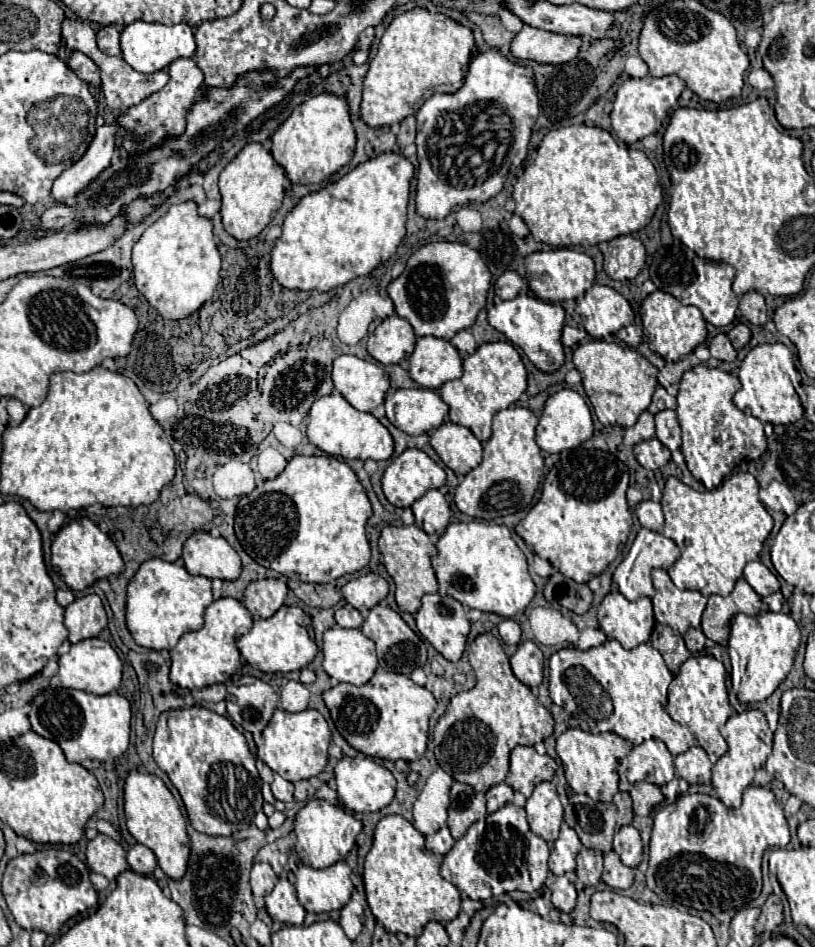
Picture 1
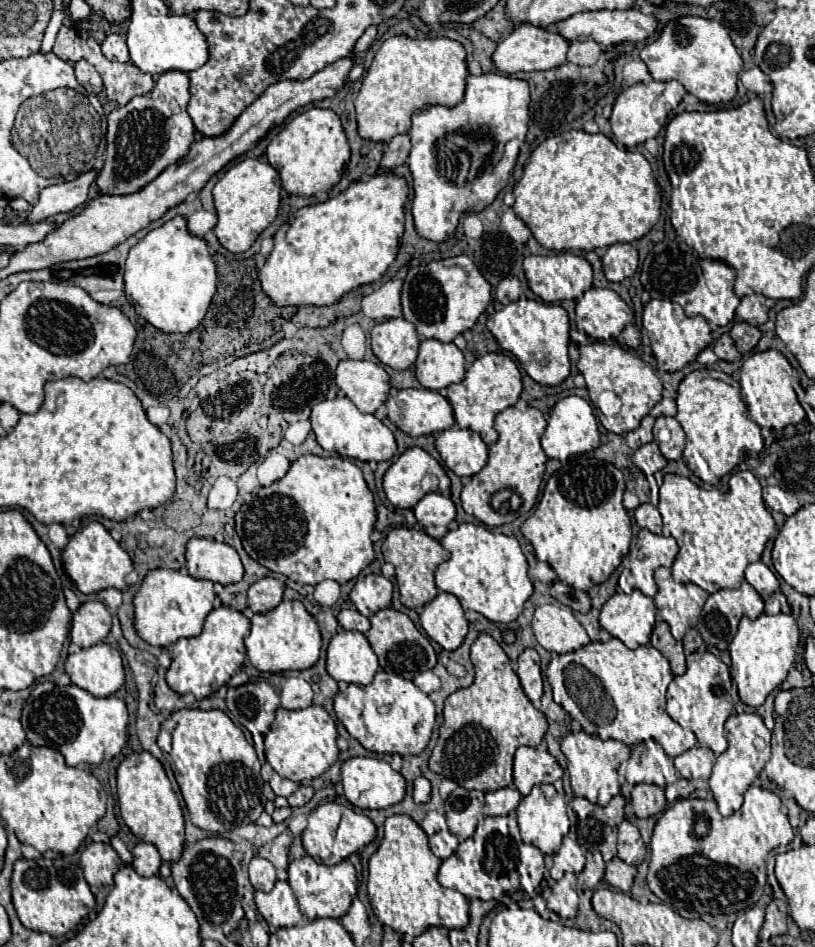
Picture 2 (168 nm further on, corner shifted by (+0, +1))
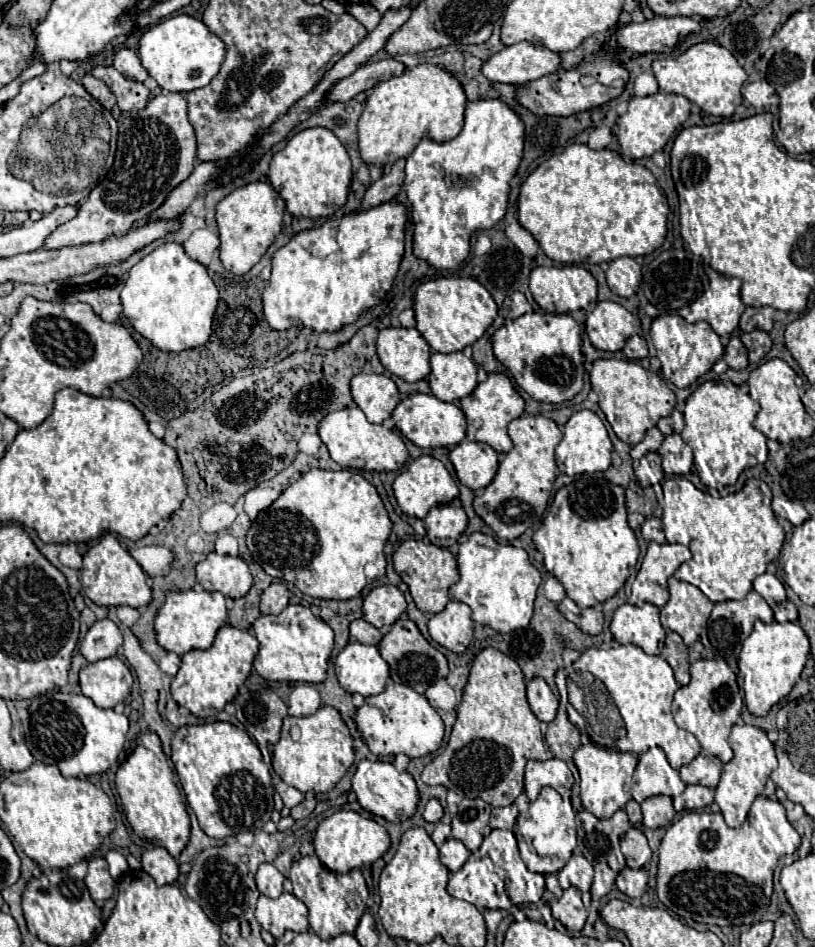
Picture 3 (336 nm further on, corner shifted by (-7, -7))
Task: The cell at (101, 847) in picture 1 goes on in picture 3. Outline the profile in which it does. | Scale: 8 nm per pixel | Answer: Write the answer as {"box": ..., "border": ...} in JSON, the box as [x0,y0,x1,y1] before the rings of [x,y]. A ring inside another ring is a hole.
{"box":[85,857,115,903],"border":[[[95,857],[87,861],[89,869],[87,869],[87,877],[85,877],[85,885],[93,897],[95,903],[103,903],[105,899],[109,899],[113,895],[113,887],[115,881],[109,875],[109,867],[107,861],[103,857]]]}

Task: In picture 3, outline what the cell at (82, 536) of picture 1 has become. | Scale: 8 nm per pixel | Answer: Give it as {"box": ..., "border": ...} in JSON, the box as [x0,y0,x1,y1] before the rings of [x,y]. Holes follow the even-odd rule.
{"box":[81,533,151,607],"border":[[[105,533],[101,541],[89,549],[89,553],[83,557],[83,569],[81,569],[81,583],[85,595],[95,605],[129,605],[129,607],[147,607],[151,603],[151,587],[147,585],[147,575],[141,569],[141,565],[119,545],[115,535]]]}

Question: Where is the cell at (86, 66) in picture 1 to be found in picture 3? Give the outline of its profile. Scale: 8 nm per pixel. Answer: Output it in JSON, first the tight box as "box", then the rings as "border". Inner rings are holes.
{"box":[81,75,115,109],"border":[[[85,75],[85,77],[81,79],[81,83],[83,83],[83,87],[85,87],[105,109],[113,109],[115,97],[113,97],[113,93],[109,91],[109,87],[107,87],[103,81],[99,81],[99,79],[93,77],[93,75]]]}

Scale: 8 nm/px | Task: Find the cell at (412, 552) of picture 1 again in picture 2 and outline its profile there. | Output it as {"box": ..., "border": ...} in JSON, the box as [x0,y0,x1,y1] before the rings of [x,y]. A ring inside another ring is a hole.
{"box":[382,527,450,609],"border":[[[396,527],[388,533],[384,545],[382,545],[384,559],[396,567],[396,581],[400,591],[400,601],[408,609],[420,609],[426,603],[430,603],[438,589],[434,585],[434,571],[436,567],[450,557],[450,553],[430,535],[426,535],[422,529],[408,529],[408,527]]]}

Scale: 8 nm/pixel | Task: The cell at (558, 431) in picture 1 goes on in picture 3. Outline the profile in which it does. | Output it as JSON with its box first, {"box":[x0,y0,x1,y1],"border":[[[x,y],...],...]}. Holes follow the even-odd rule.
{"box":[557,411,611,475],"border":[[[577,411],[571,415],[567,425],[563,427],[563,439],[557,447],[557,467],[565,475],[581,475],[581,473],[597,473],[605,471],[611,465],[611,439],[607,435],[607,429],[603,421],[593,411]]]}

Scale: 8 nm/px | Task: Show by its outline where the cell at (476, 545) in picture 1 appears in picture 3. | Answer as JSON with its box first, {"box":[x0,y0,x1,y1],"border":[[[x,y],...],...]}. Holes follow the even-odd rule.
{"box":[449,533,541,633],"border":[[[473,533],[457,553],[461,579],[449,589],[449,595],[467,603],[473,611],[473,621],[487,625],[499,633],[509,633],[529,625],[533,615],[533,601],[541,585],[539,571],[531,565],[525,549],[501,545],[493,537]]]}

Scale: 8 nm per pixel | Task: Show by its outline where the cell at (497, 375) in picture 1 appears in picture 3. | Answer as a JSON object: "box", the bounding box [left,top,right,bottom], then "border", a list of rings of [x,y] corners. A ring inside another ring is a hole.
{"box":[461,373,523,453],"border":[[[489,373],[487,381],[479,383],[475,387],[475,391],[461,399],[461,409],[467,417],[467,439],[469,441],[481,441],[491,445],[497,453],[507,453],[511,451],[513,443],[507,435],[507,425],[523,415],[523,399],[517,393],[517,389],[513,387],[513,383],[503,375],[503,373]]]}

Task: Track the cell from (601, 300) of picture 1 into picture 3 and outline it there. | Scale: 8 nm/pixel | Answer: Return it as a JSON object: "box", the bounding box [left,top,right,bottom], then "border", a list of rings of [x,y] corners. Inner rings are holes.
{"box":[587,301,635,351],"border":[[[603,301],[597,303],[595,311],[589,313],[587,323],[587,337],[589,341],[601,349],[601,351],[621,351],[625,341],[635,335],[635,325],[633,325],[633,315],[621,307],[619,303]]]}

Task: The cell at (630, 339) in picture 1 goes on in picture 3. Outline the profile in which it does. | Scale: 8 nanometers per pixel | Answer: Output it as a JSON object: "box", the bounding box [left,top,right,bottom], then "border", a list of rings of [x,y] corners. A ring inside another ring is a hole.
{"box":[623,335,647,359],"border":[[[633,335],[625,343],[623,353],[625,353],[627,359],[643,359],[643,357],[647,357],[647,341],[643,337],[639,337],[639,335]]]}

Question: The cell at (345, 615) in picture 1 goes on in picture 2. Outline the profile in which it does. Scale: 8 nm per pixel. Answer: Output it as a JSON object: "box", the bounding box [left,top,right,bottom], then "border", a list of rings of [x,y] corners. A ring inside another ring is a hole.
{"box":[338,609,370,633],"border":[[[356,609],[340,611],[338,613],[338,623],[344,629],[354,629],[354,631],[360,631],[360,633],[366,633],[370,629],[370,621],[362,613],[358,613]]]}

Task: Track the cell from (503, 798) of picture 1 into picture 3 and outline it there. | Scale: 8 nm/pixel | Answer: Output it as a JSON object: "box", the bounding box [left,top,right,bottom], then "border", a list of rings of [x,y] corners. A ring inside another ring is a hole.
{"box":[491,805,517,831],"border":[[[509,805],[509,807],[499,807],[499,809],[493,809],[491,811],[491,829],[507,829],[507,831],[513,831],[515,827],[515,821],[517,821],[517,807],[515,805]]]}

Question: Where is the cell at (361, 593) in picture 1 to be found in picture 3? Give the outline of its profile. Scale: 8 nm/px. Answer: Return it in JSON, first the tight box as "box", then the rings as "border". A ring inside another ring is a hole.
{"box":[363,585,407,631],"border":[[[383,585],[371,589],[363,601],[365,621],[369,621],[379,631],[387,631],[407,609],[403,593],[395,585]]]}

